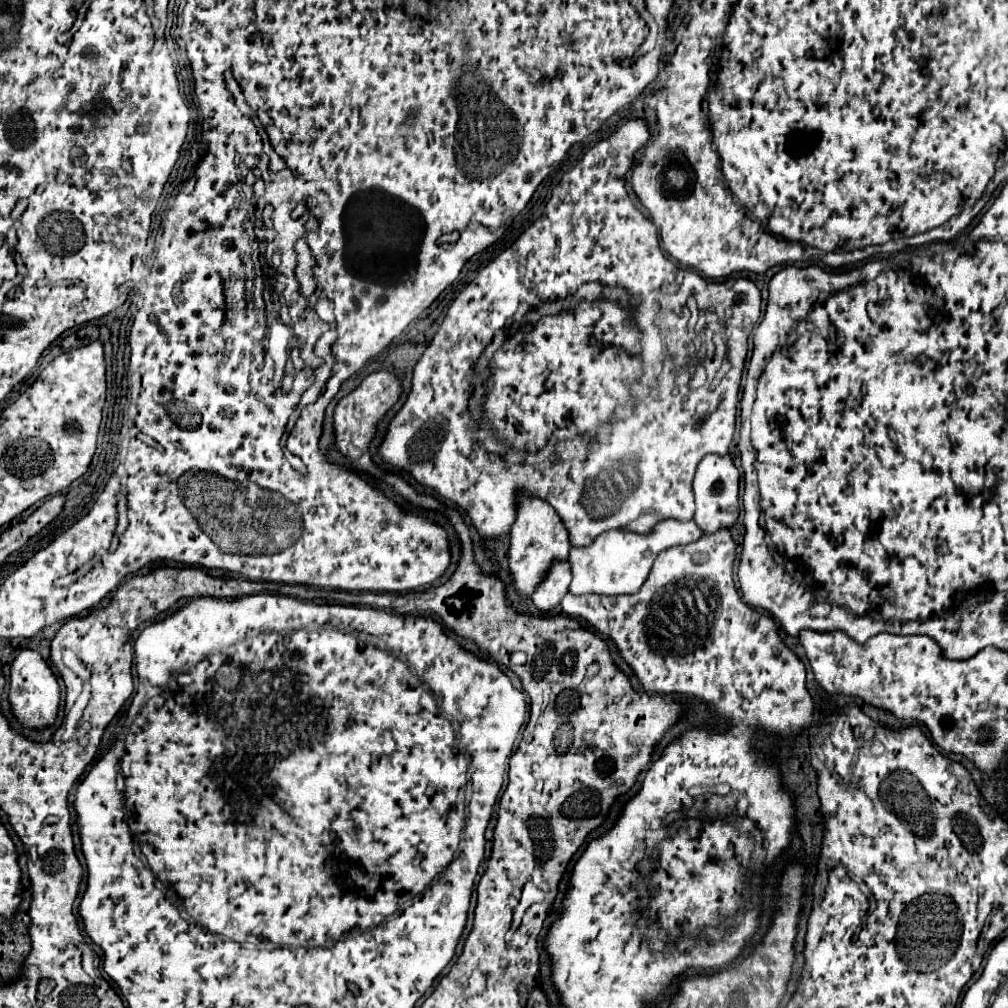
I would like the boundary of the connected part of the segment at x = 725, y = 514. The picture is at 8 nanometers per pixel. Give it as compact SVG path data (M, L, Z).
M715 455L703 457L695 473L693 491L695 491L695 505L697 505L693 521L705 535L711 535L719 529L729 529L737 521L739 517L739 503L737 503L739 471L733 465L729 455L727 457L715 457Z

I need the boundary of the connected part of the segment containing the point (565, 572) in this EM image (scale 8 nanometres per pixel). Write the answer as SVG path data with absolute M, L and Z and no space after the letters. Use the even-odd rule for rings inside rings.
M567 561L555 565L555 569L551 569L551 573L547 575L547 581L543 581L543 585L537 585L535 593L533 593L533 603L539 611L549 613L551 609L559 607L561 599L567 595L571 583L571 569L567 565Z

